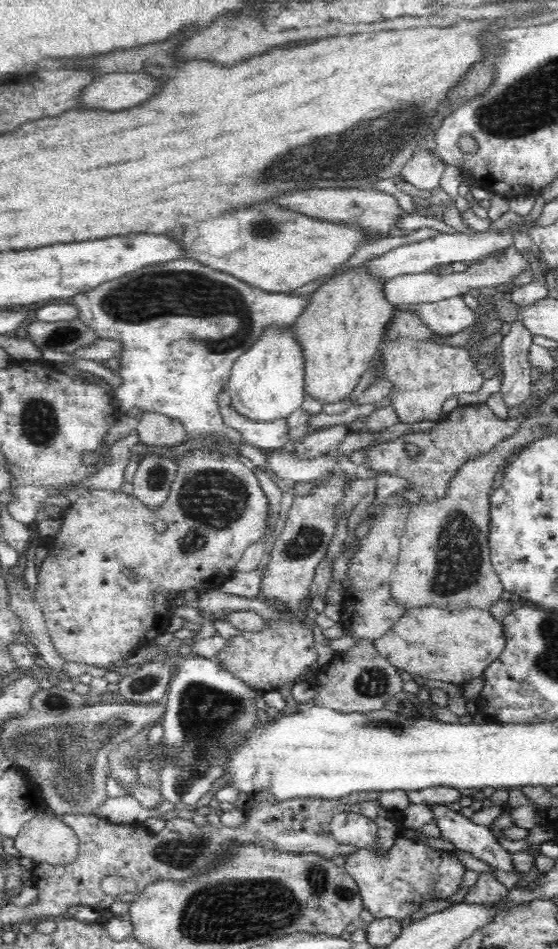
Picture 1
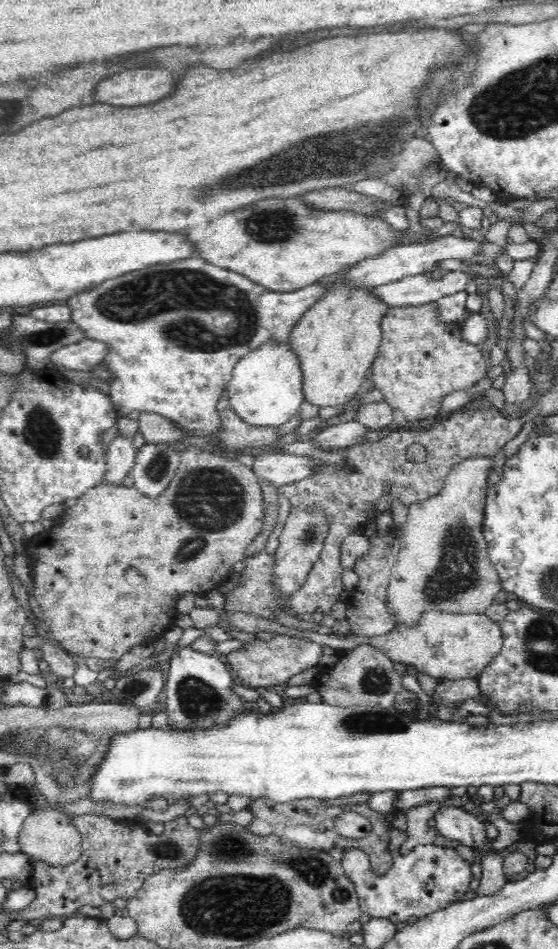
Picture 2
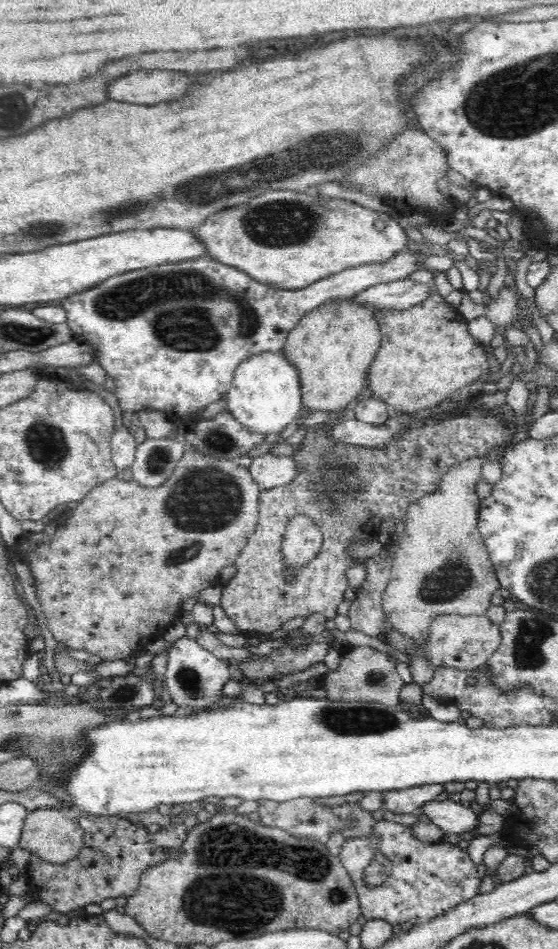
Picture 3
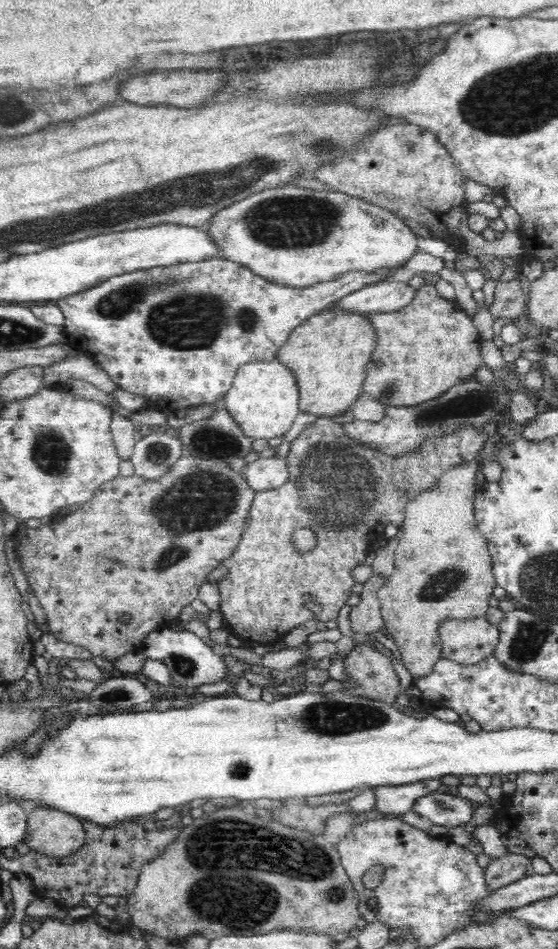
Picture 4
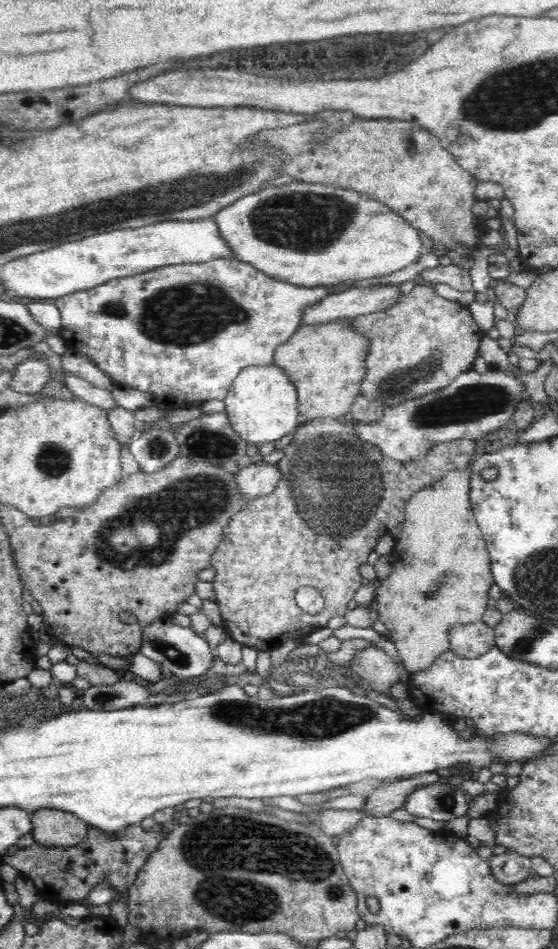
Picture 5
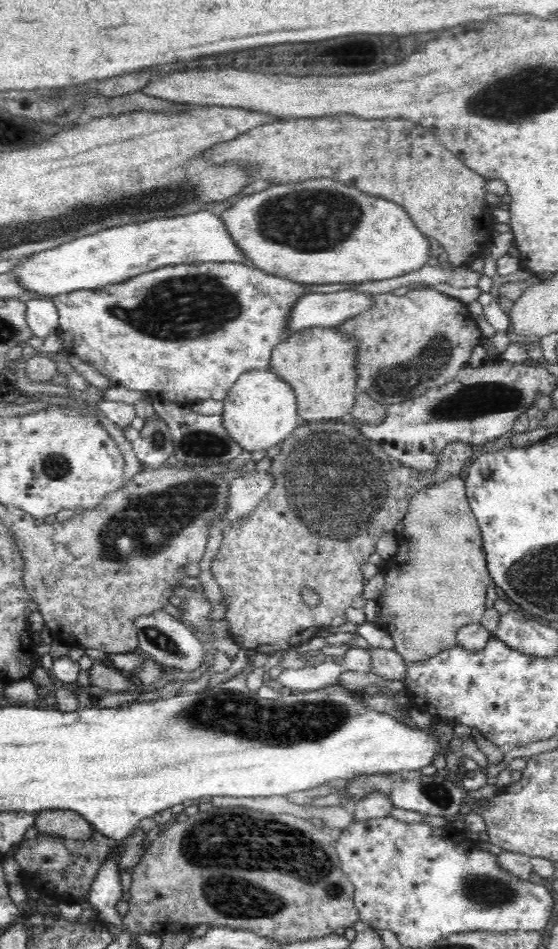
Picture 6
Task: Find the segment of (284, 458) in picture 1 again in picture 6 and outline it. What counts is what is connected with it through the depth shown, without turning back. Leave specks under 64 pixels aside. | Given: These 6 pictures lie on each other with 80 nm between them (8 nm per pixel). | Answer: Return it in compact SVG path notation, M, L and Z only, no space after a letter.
M252 470L237 477L230 484L229 511L226 512L224 523L230 525L231 522L240 521L243 517L248 517L262 498L274 488L273 475L266 471Z

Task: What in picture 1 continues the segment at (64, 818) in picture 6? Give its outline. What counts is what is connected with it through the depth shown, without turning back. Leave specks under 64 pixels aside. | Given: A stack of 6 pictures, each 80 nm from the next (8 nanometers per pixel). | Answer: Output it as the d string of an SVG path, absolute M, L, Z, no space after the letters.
M52 811L30 820L14 839L19 854L32 858L36 864L70 864L78 856L79 842L74 831Z

